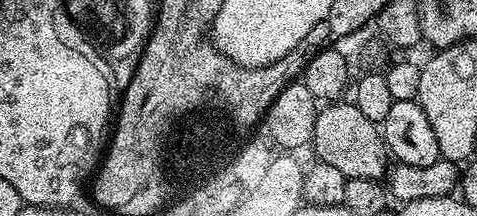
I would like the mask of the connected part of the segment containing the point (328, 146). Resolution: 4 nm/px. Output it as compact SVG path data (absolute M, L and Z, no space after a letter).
M327 102L319 108L317 122L313 126L313 138L310 147L315 148L318 163L334 166L341 170L341 174L347 178L369 178L370 180L382 181L389 171L389 153L387 144L383 141L383 134L380 125L369 122L361 110L357 110L354 102Z

